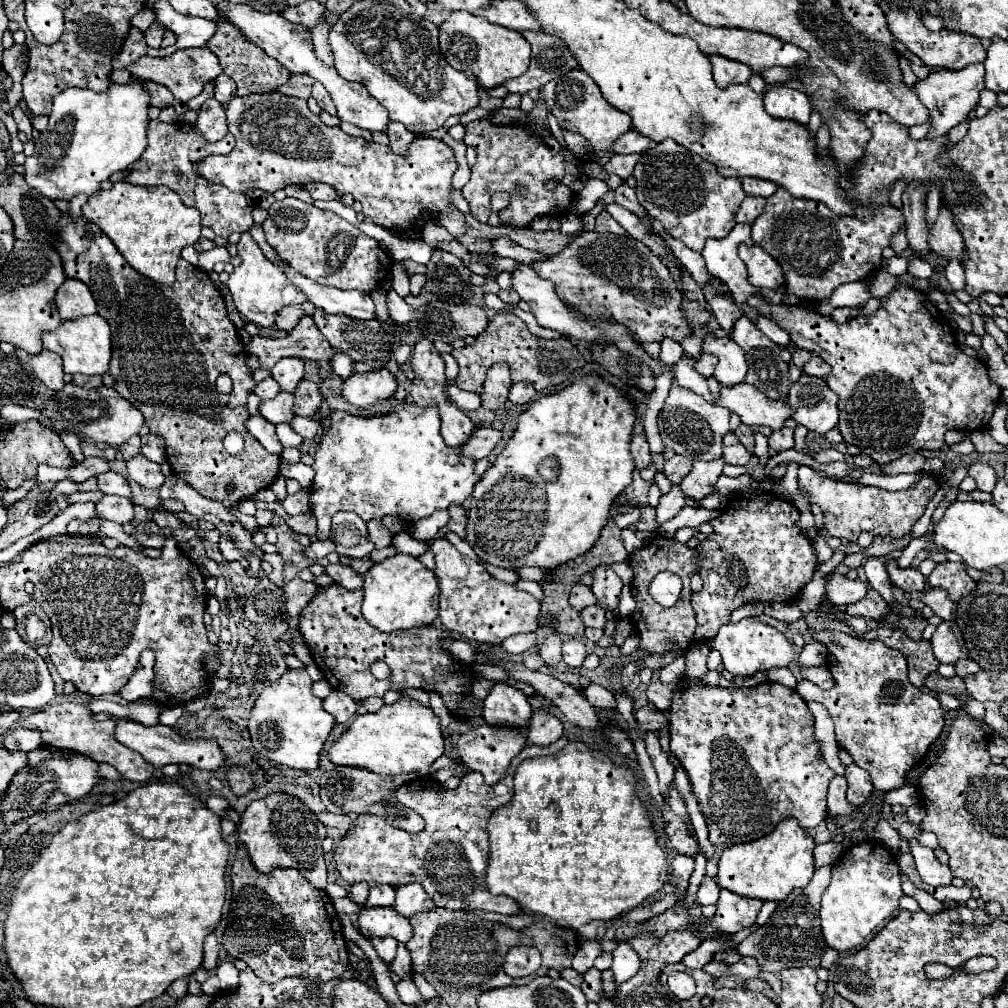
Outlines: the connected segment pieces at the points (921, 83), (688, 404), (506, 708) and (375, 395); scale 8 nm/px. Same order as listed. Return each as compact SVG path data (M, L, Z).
M982 63L968 65L960 71L938 71L938 73L930 73L924 79L918 79L918 83L914 85L914 91L934 119L928 135L930 137L946 135L956 123L966 119L970 111L974 111L970 109L970 105L978 103L982 89L984 89L984 65Z
M672 385L670 395L662 407L662 413L658 417L660 437L664 447L674 449L676 453L688 457L688 459L702 459L702 461L716 461L722 457L722 439L726 433L730 433L728 427L730 411L724 407L718 407L704 397L692 393L690 389Z
M506 681L494 683L482 705L482 717L492 725L516 725L526 727L532 715L532 707L524 691L508 685Z
M388 369L354 373L342 381L342 397L356 407L372 407L394 395L398 383Z

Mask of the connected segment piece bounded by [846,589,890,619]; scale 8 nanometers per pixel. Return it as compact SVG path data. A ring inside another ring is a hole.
M870 589L864 599L848 605L846 611L848 611L850 615L864 615L864 617L874 617L874 619L878 619L878 617L886 615L886 613L890 611L890 607L888 607L888 603L886 603L876 591Z

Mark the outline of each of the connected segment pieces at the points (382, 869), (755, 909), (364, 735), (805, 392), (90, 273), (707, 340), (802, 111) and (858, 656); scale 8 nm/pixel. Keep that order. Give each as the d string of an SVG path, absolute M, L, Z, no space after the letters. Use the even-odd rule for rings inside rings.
M468 771L460 785L456 789L444 789L432 779L418 777L408 785L402 785L396 791L396 797L402 805L414 809L422 819L426 821L426 827L412 835L402 829L396 829L382 821L376 815L358 815L358 819L352 823L348 833L340 839L340 843L334 849L334 861L338 867L340 877L346 883L358 883L366 881L368 885L380 885L388 883L392 887L400 887L406 883L420 883L428 897L434 901L436 907L448 907L448 909L482 909L482 911L494 911L502 915L516 915L520 911L520 905L512 901L510 897L496 897L486 889L484 883L484 857L488 857L488 835L486 835L486 821L492 813L492 809L508 803L510 795L496 795L492 793L492 787L484 783L482 775L476 771Z
M728 889L720 891L720 899L716 905L716 917L708 919L706 929L698 929L700 939L716 937L716 933L736 933L744 927L750 927L756 923L756 917L760 913L762 901L760 899L744 899L736 893L730 893Z
M404 695L394 705L384 705L376 713L358 715L348 731L328 749L330 761L336 765L364 767L380 775L398 775L416 771L430 775L432 761L444 755L444 737L440 729L440 717L430 707Z
M804 373L800 383L792 385L786 401L792 407L792 419L814 433L824 435L838 425L838 395L820 377Z
M64 215L58 223L58 229L60 229L58 253L62 257L66 275L84 281L90 287L98 303L98 315L110 323L112 329L110 373L114 377L114 389L132 405L136 405L136 409L144 415L150 433L160 435L166 441L166 455L172 473L178 479L184 479L200 495L216 499L226 507L230 507L236 501L248 499L256 495L260 489L268 487L278 475L280 457L268 453L258 439L252 439L252 435L248 435L248 429L244 427L244 423L250 417L246 401L248 395L254 391L256 381L246 363L248 357L246 345L242 343L234 323L228 319L222 293L212 285L208 275L202 269L190 265L186 259L180 259L176 267L176 281L172 287L166 287L134 271L120 255L116 245L112 245L112 241L84 217L72 221L70 215ZM220 373L228 373L234 381L234 389L230 395L216 393L214 383ZM230 431L238 431L244 437L244 449L238 455L230 455L222 445L226 433ZM228 485L234 485L234 495L226 493Z
M708 331L702 341L702 351L710 351L720 359L714 375L722 385L736 385L744 381L748 365L744 359L744 351L740 351L740 345L736 341L716 337Z
M786 85L772 87L764 93L764 107L772 117L792 119L798 123L808 123L812 113L812 103L806 93L790 89Z
M810 629L810 635L826 645L828 669L836 685L822 691L812 682L803 680L797 684L796 691L804 701L818 701L828 709L836 725L838 745L852 755L858 767L870 773L876 791L886 793L900 789L906 769L912 769L942 733L944 719L938 699L910 683L906 657L886 647L882 641L866 641L844 631L828 629Z

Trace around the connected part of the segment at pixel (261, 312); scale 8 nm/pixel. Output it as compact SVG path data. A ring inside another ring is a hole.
M242 233L236 247L238 247L238 257L242 259L242 263L238 267L234 267L234 271L230 273L228 289L232 293L236 309L246 317L248 323L254 323L258 327L272 327L274 317L278 315L278 311L282 307L298 305L298 303L306 301L304 293L300 289L296 289L294 285L290 285L286 275L264 257L262 249L256 245L256 241L250 237L250 233Z

